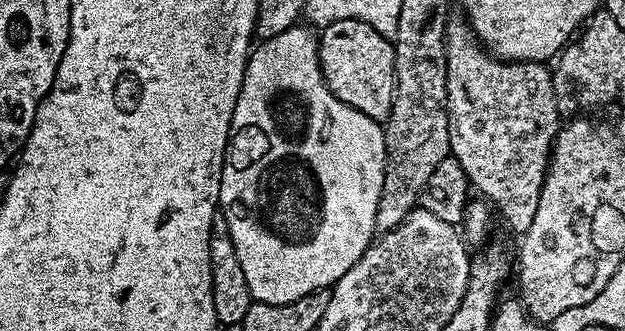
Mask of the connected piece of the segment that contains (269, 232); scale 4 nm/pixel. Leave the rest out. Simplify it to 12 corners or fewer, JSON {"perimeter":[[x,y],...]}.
{"perimeter":[[298,25],[249,52],[220,214],[247,289],[334,283],[385,133]]}

